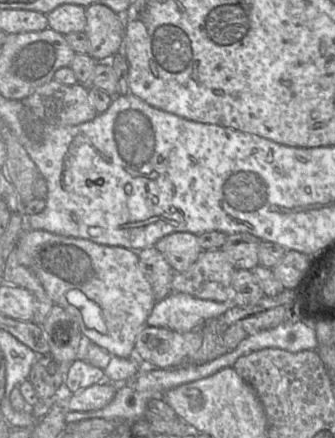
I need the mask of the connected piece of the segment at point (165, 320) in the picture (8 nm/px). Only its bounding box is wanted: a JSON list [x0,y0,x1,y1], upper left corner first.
[146,293,235,333]

